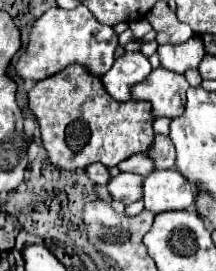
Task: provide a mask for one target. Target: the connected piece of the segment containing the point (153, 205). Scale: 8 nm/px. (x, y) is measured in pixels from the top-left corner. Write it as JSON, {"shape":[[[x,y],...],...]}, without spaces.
{"shape":[[[154,170],[144,178],[142,200],[146,210],[160,214],[168,210],[188,210],[196,196],[178,170]]]}

